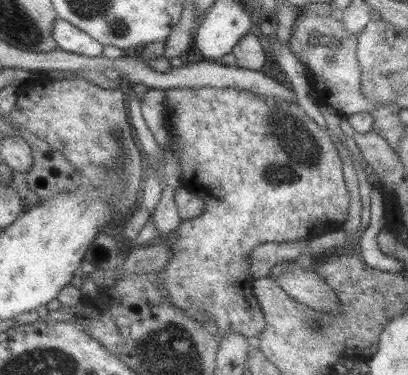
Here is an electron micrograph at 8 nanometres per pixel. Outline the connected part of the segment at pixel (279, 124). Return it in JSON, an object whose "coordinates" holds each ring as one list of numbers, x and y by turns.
{"coordinates":[[201,86,169,88,163,91,164,108,161,115,163,125,167,130,167,134,171,136,171,142,175,144,175,153,179,158,179,184,188,192,194,193,203,202,203,211,200,214,190,219,182,219,176,227,178,238,169,246,171,256,158,274,161,284,163,284,163,292,176,307,187,313,190,319,195,318,197,322,201,322,207,316,209,320,213,320,213,324,216,325,217,330,221,334,233,332,244,337,257,336,264,330,265,320,259,302,252,292,251,282,253,280,249,277,249,254,251,254,251,250,254,250,256,246,263,242,299,241,300,239,316,237,322,233,342,228,342,224,346,220,349,196,342,180,343,174,340,158,334,143,328,137,328,132,318,127,295,102,291,103,276,97,263,97,238,87]]}

